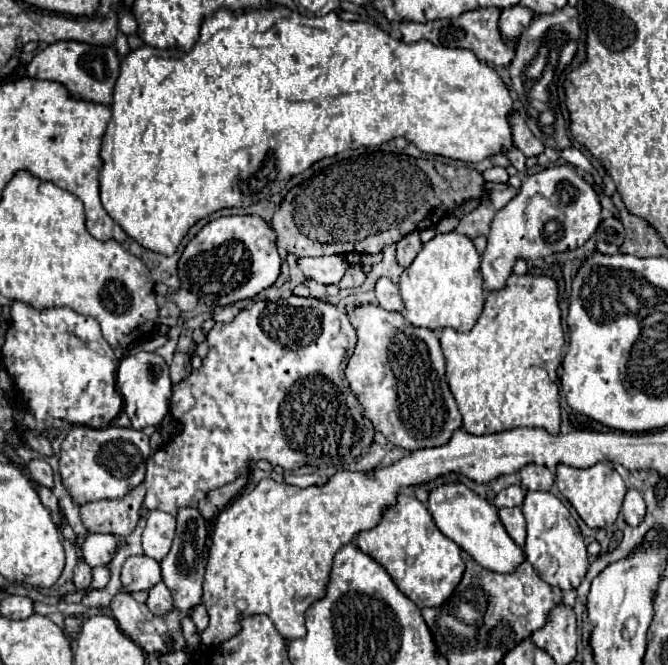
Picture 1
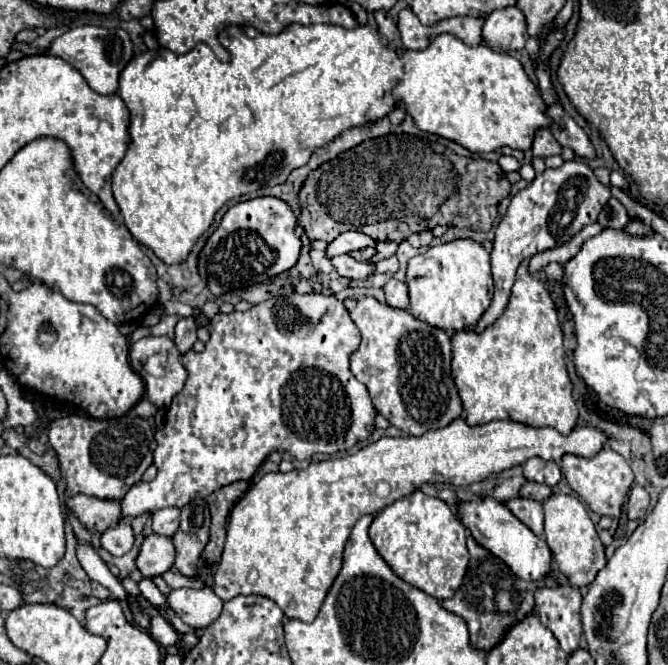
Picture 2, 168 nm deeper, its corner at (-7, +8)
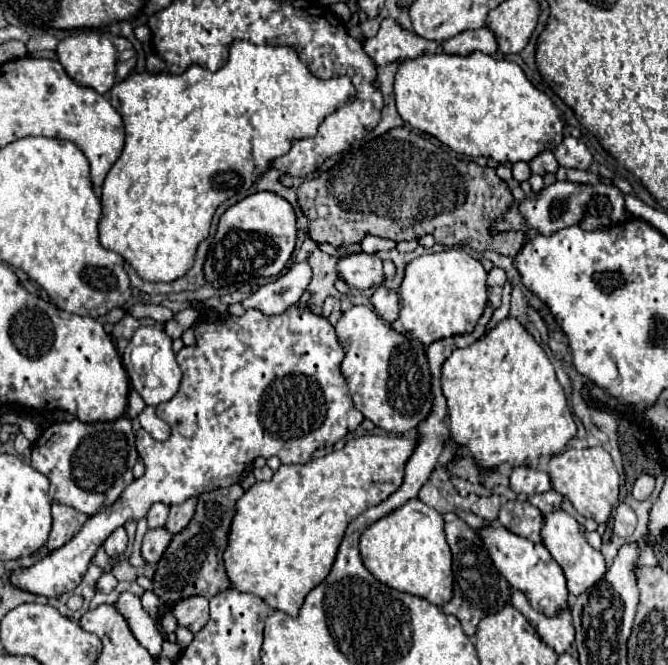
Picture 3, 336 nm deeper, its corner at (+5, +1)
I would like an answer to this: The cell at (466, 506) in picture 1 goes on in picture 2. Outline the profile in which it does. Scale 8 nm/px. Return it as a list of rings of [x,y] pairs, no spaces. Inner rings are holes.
[[[484,498],[482,502],[462,502],[458,504],[458,510],[462,524],[478,540],[478,544],[482,544],[500,560],[504,560],[518,578],[530,582],[546,578],[552,572],[552,550],[548,548],[546,540],[538,538],[526,524],[514,518],[514,514],[506,508],[506,504],[494,498]]]

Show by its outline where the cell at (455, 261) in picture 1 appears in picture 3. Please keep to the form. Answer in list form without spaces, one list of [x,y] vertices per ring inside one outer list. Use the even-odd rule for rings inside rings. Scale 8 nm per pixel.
[[[462,249],[430,253],[410,261],[400,287],[400,321],[406,333],[424,345],[444,337],[472,333],[488,303],[486,277],[488,273],[480,261]]]

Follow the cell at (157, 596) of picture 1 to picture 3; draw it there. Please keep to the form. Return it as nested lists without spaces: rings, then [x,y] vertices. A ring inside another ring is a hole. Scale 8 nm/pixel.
[[[202,595],[180,599],[172,607],[172,615],[176,617],[178,627],[186,627],[192,633],[198,633],[208,621],[208,599]]]

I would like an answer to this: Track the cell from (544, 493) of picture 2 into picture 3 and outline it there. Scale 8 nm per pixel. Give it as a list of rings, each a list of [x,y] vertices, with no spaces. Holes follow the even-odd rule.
[[[554,489],[546,491],[546,493],[540,493],[540,495],[532,495],[528,497],[528,501],[538,507],[542,513],[550,513],[552,509],[558,509],[560,507],[560,501],[562,501],[562,495],[556,493]]]

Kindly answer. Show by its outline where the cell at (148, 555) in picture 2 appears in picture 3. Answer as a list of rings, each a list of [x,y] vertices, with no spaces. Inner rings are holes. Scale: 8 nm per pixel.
[[[150,529],[150,531],[146,531],[144,541],[142,541],[142,557],[144,557],[144,561],[148,565],[156,565],[162,559],[162,555],[164,555],[166,547],[170,545],[170,541],[172,541],[172,535],[166,529]]]

